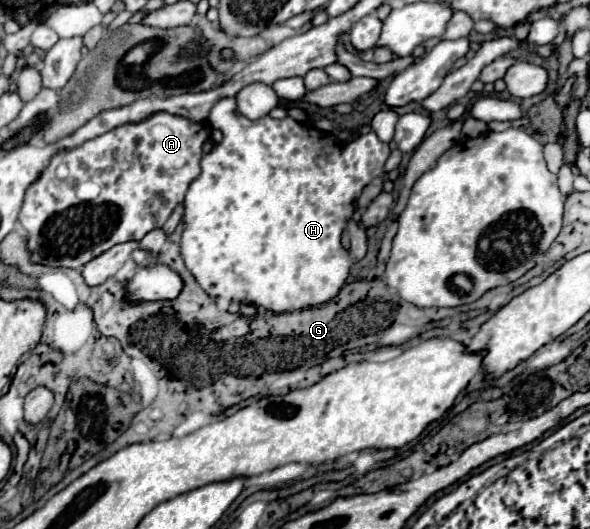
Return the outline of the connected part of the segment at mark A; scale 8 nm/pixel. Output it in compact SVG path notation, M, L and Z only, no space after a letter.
M158 112L152 120L124 124L98 138L84 142L80 148L60 152L40 174L24 196L20 226L28 234L32 260L58 268L82 268L108 248L128 240L142 240L150 230L162 228L172 210L184 200L188 184L200 174L202 144L210 136L210 124L192 124L182 116Z

